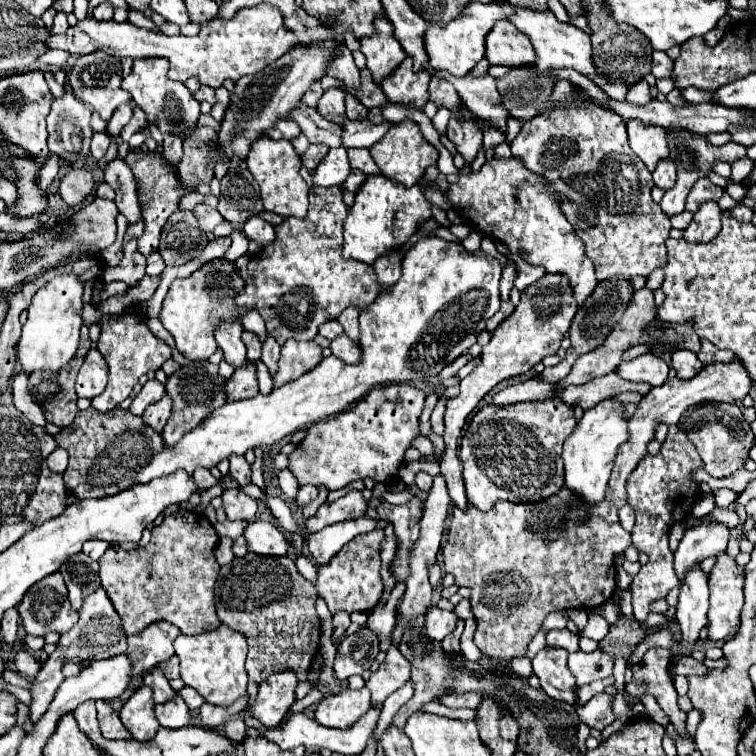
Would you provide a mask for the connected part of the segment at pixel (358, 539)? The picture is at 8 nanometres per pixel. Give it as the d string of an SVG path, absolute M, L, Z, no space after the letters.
M375 528L367 534L355 536L327 564L315 562L315 568L317 568L315 590L317 590L317 596L327 602L331 614L339 610L345 610L349 614L351 612L369 612L379 604L383 596L383 582L379 576L383 542L385 542L385 532L381 528Z

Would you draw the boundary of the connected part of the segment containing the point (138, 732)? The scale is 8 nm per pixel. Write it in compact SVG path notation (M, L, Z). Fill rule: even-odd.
M141 686L125 704L121 710L121 722L123 726L131 732L133 740L139 742L147 742L151 740L157 730L159 730L159 722L153 714L153 696L151 696L151 688Z

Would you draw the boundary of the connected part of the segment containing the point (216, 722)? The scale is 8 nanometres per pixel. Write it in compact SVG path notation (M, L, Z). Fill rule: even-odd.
M247 696L239 698L237 702L233 702L231 706L211 706L211 704L203 704L199 708L199 720L201 720L201 726L205 728L219 728L221 724L225 724L231 716L243 712L247 704Z

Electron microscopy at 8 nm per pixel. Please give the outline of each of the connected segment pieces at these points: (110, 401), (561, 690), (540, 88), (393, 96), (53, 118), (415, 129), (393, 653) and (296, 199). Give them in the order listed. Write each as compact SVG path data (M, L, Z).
M125 310L125 312L113 314L109 318L99 320L97 324L101 328L97 346L109 364L109 382L107 382L105 392L101 392L99 396L93 398L93 406L99 412L109 412L111 408L115 408L119 402L123 402L133 392L133 386L137 384L139 376L143 376L147 372L157 372L163 366L163 362L171 358L171 348L167 346L167 342L159 340L149 330L147 316L137 314L135 310Z
M545 646L533 658L533 672L541 680L541 688L551 698L573 704L575 702L575 696L573 696L575 678L571 676L567 668L567 656L569 652L563 652L563 648Z
M515 68L507 76L497 78L497 90L509 110L509 116L521 118L523 122L549 108L547 98L553 84L555 78L527 68Z
M407 56L399 68L387 80L383 80L381 88L389 102L403 102L403 104L415 104L417 108L423 108L427 102L427 84L431 74L427 70L413 70L413 60Z
M65 88L63 96L53 98L47 114L49 150L69 162L85 160L93 136L89 118L91 110L77 100L69 88Z
M405 118L397 124L391 124L391 128L387 130L387 136L383 136L383 140L379 140L379 144L373 144L369 148L369 152L375 160L375 164L381 168L383 176L387 176L389 180L395 180L399 184L405 184L405 186L417 184L417 180L425 174L425 168L435 164L439 158L435 146L431 146L423 138L419 126L409 118Z
M395 646L389 648L385 660L379 664L379 670L373 672L365 684L371 690L371 704L383 704L387 696L391 696L409 680L409 676L411 664L407 658Z
M263 136L253 144L253 148L247 156L247 168L255 176L255 180L259 182L261 200L263 200L265 210L271 210L271 212L275 212L283 218L287 218L287 216L295 216L295 218L307 216L309 188L307 188L307 182L301 176L301 166L303 164L301 164L299 152L287 140L271 140L269 136Z

